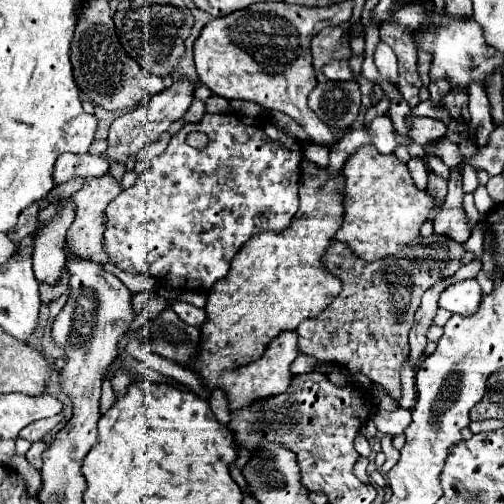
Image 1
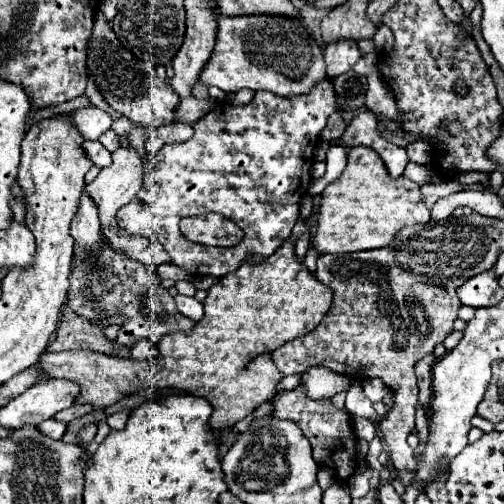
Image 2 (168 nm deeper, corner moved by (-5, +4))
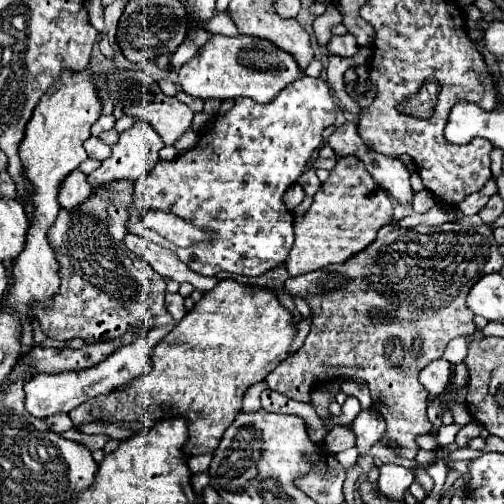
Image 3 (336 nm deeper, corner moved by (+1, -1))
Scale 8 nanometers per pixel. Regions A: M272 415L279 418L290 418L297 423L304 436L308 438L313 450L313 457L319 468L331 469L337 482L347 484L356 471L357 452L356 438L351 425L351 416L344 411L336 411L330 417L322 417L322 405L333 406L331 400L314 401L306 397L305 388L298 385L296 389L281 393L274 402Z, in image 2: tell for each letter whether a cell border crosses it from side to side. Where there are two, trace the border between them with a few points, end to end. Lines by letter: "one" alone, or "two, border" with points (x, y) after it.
A: one

